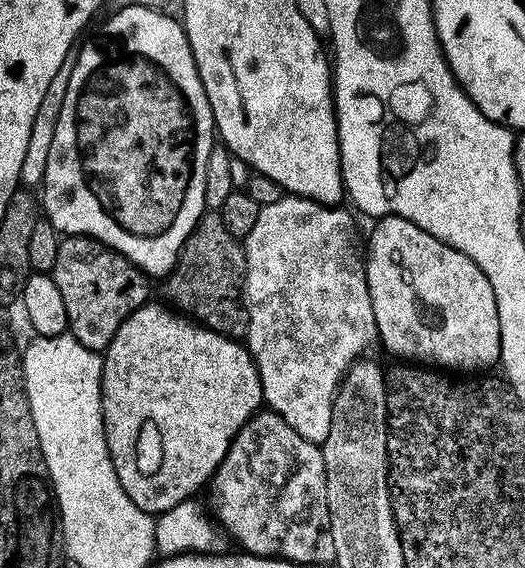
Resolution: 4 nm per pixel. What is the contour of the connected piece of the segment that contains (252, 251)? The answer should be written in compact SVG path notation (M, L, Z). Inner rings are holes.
M284 195L276 203L261 206L255 227L244 238L244 297L250 310L244 344L258 368L263 402L279 413L292 431L315 443L328 435L334 396L338 394L342 376L370 344L375 344L378 336L368 291L364 237L354 226L355 214L347 209Z

